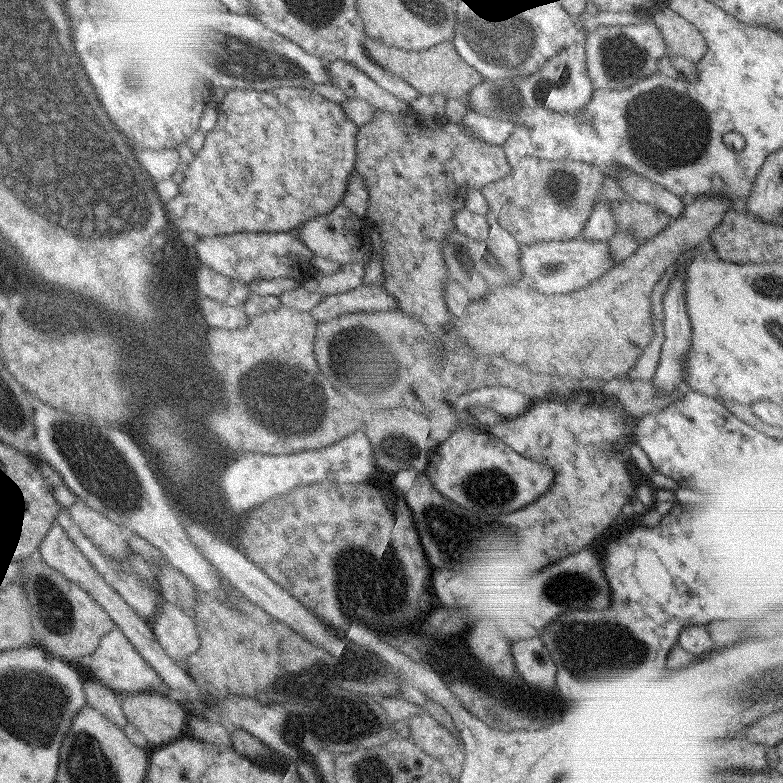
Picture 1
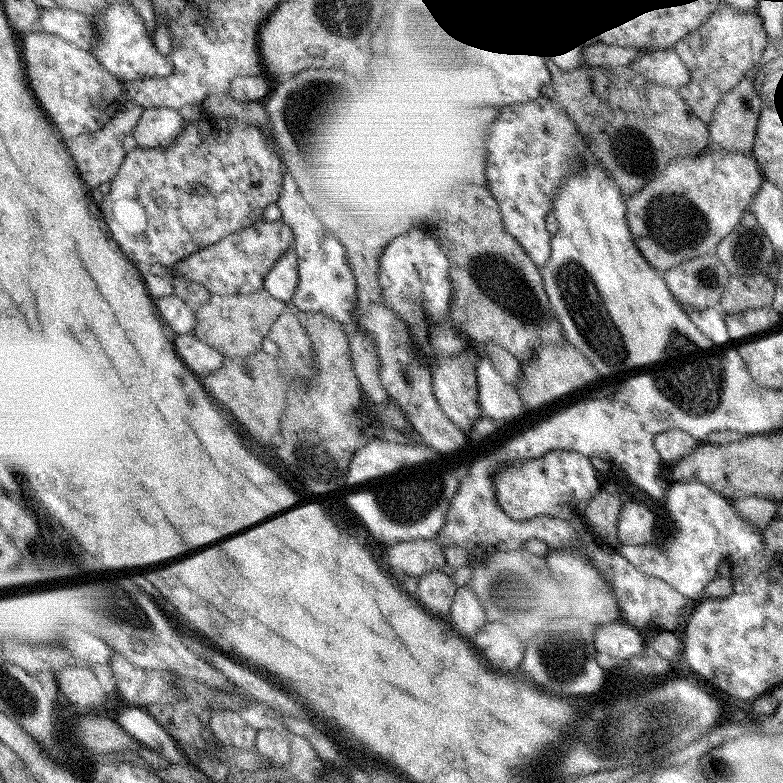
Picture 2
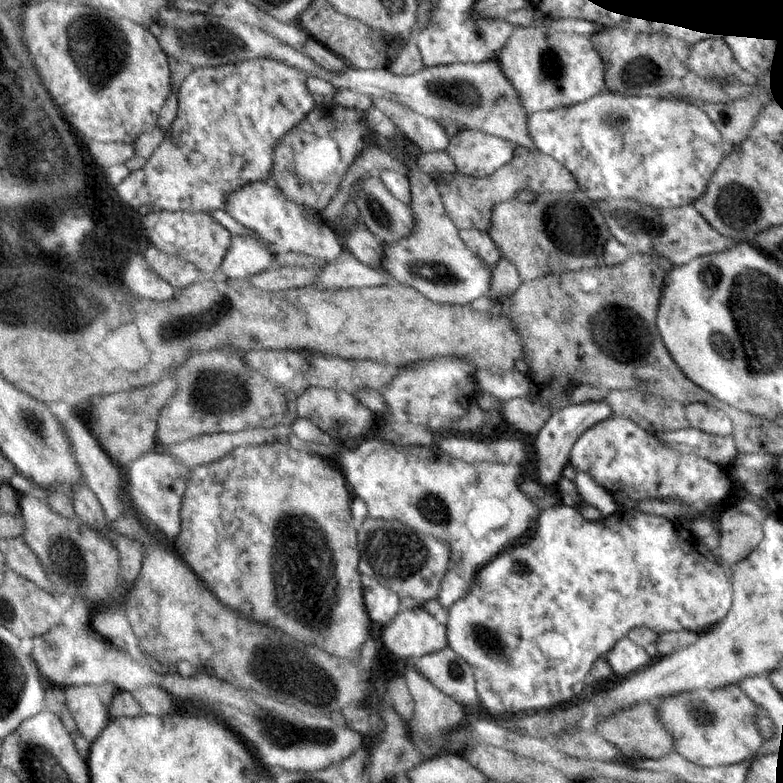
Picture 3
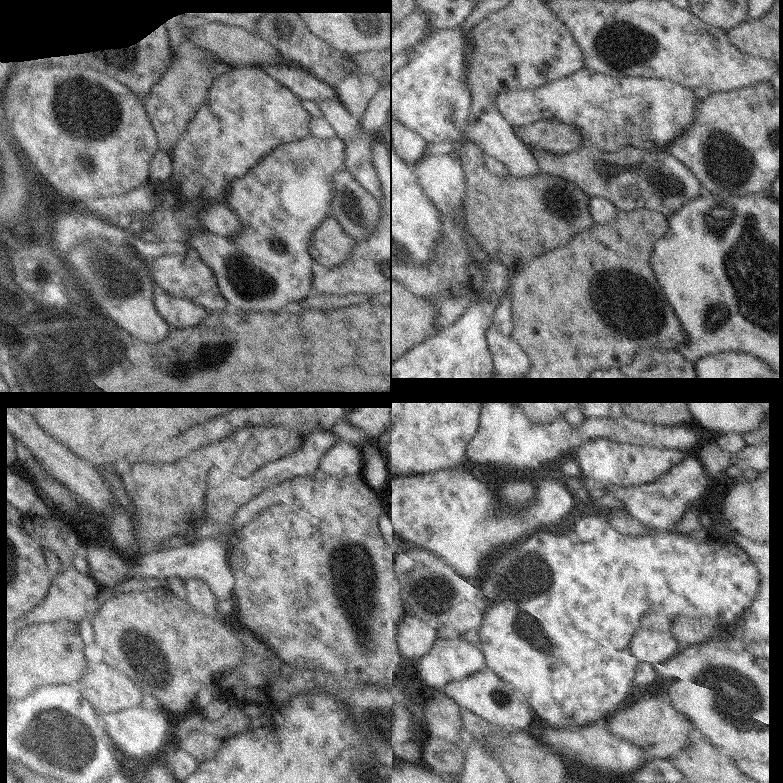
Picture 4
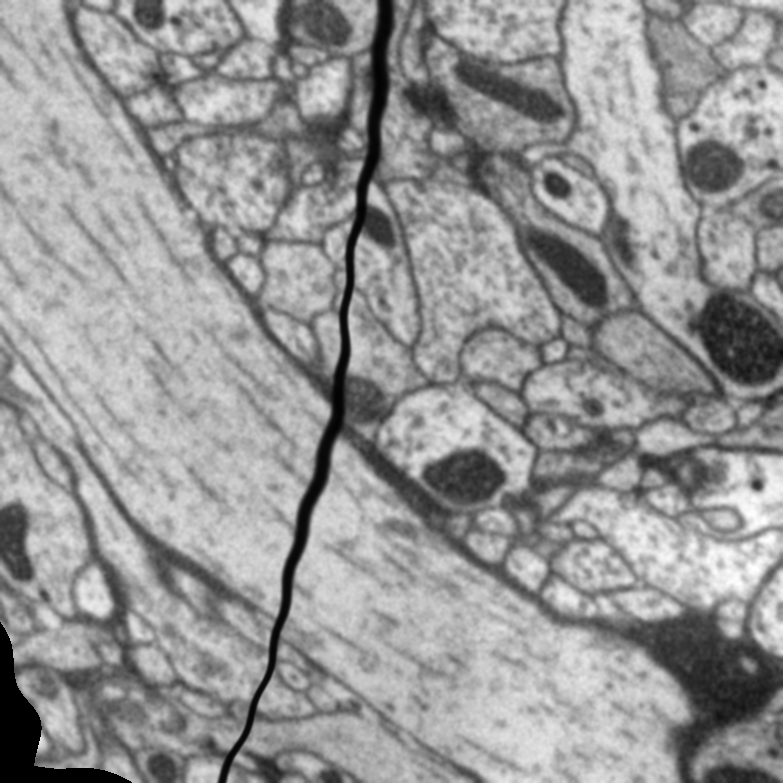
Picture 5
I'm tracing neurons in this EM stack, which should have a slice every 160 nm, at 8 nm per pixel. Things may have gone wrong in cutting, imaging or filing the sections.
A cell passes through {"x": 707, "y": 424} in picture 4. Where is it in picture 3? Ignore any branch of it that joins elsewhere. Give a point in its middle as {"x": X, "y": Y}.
{"x": 707, "y": 418}

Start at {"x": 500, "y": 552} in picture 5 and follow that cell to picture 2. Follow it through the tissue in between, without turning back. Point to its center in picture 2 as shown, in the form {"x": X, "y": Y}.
{"x": 436, "y": 591}

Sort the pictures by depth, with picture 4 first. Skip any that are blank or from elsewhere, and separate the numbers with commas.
4, 3, 1, 2, 5

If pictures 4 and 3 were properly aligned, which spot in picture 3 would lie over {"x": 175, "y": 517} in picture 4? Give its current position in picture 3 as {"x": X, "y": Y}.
{"x": 117, "y": 453}

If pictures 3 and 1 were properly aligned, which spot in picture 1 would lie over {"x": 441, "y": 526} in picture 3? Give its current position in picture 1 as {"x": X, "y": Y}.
{"x": 501, "y": 511}

